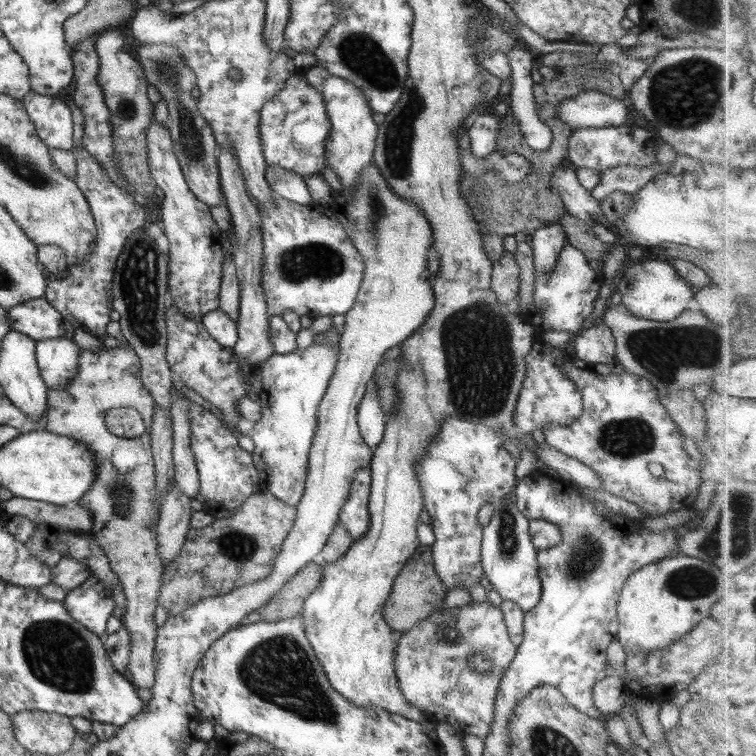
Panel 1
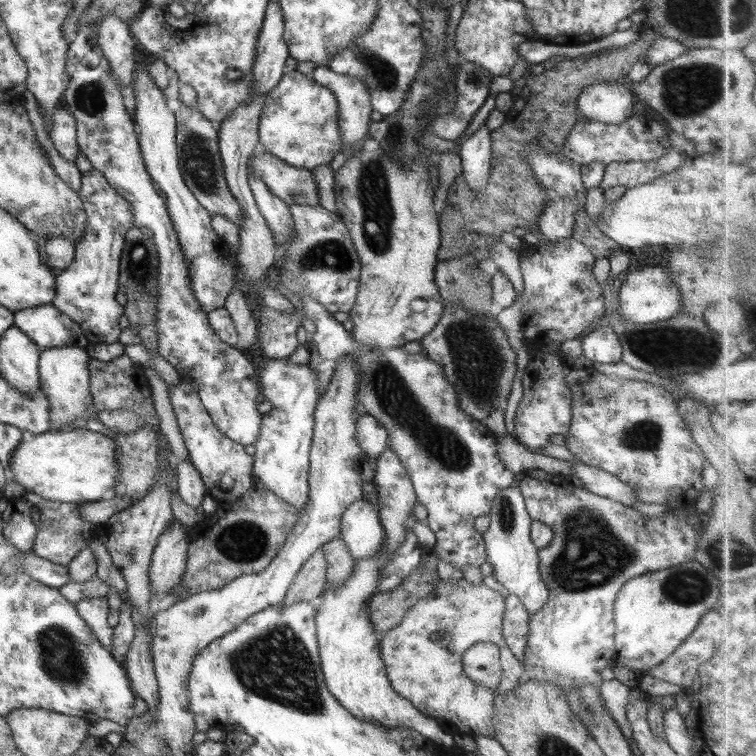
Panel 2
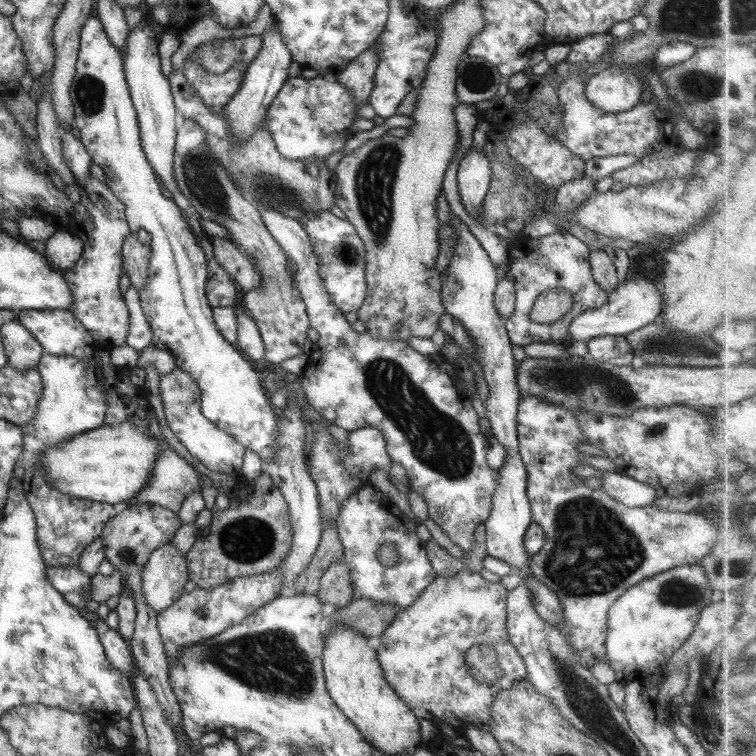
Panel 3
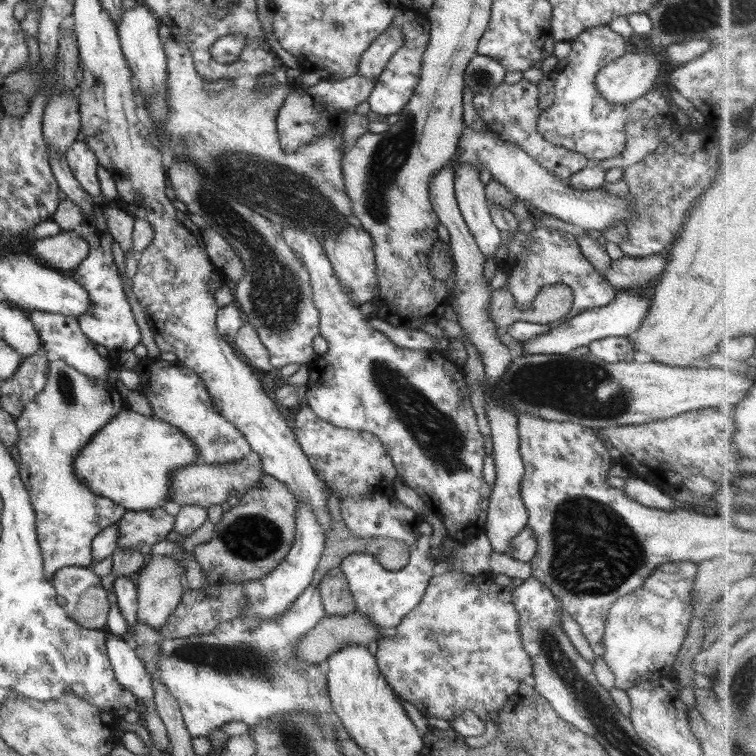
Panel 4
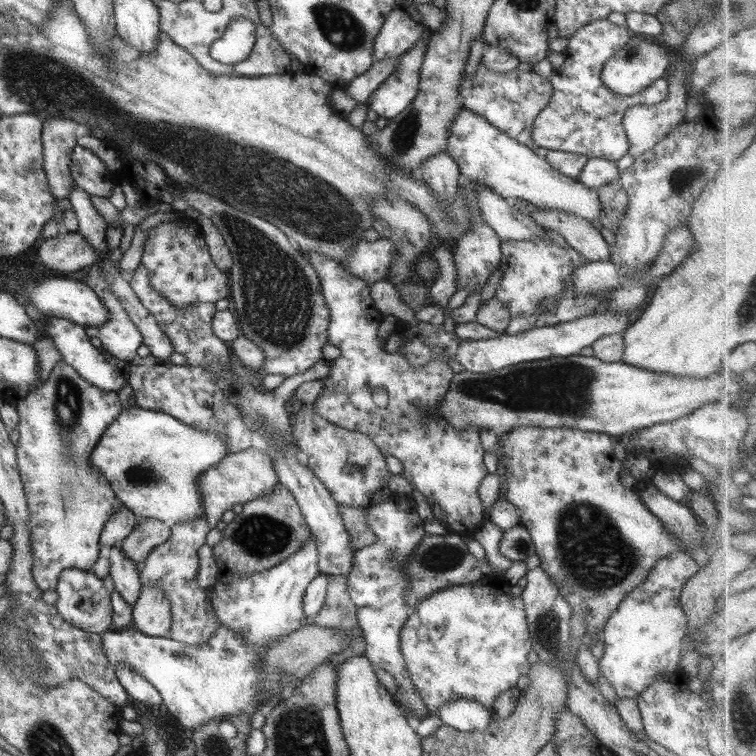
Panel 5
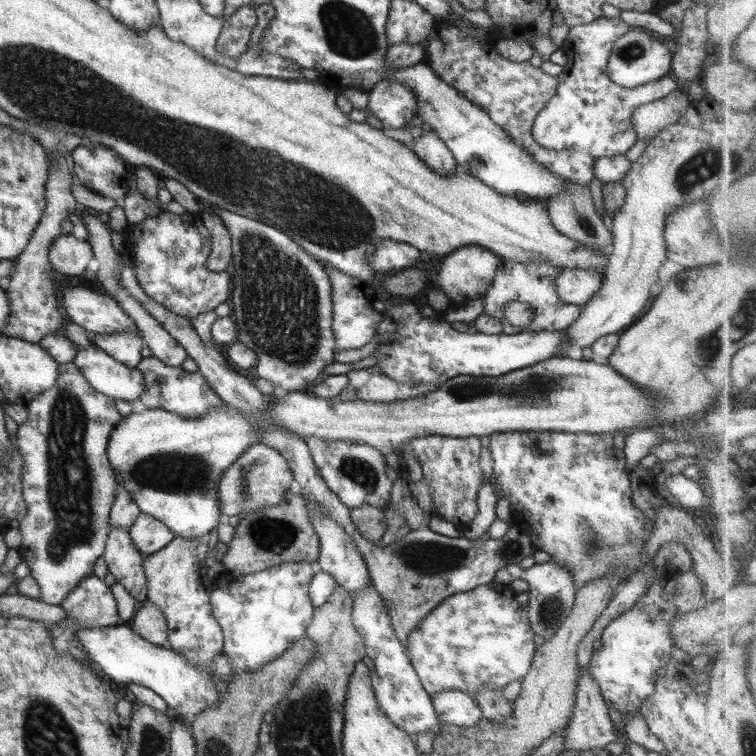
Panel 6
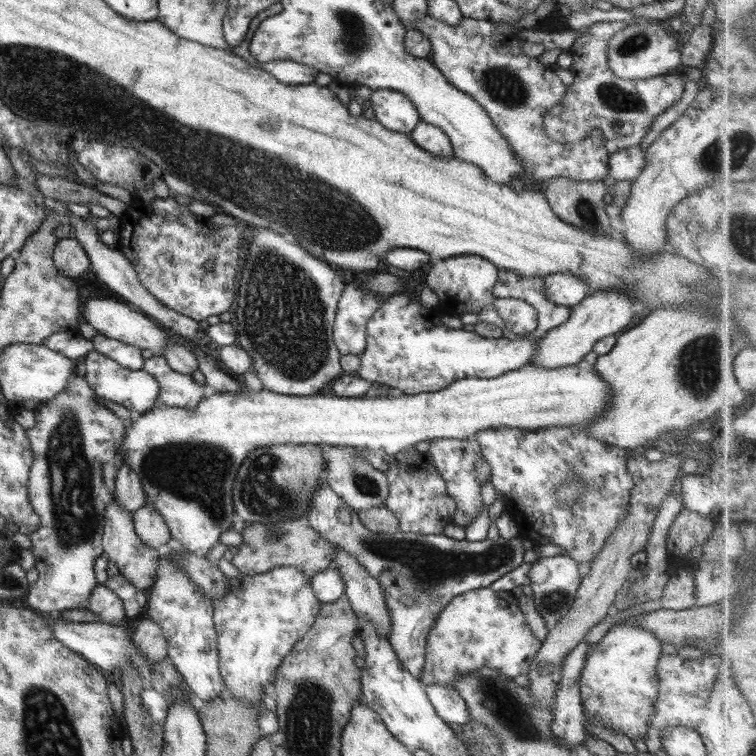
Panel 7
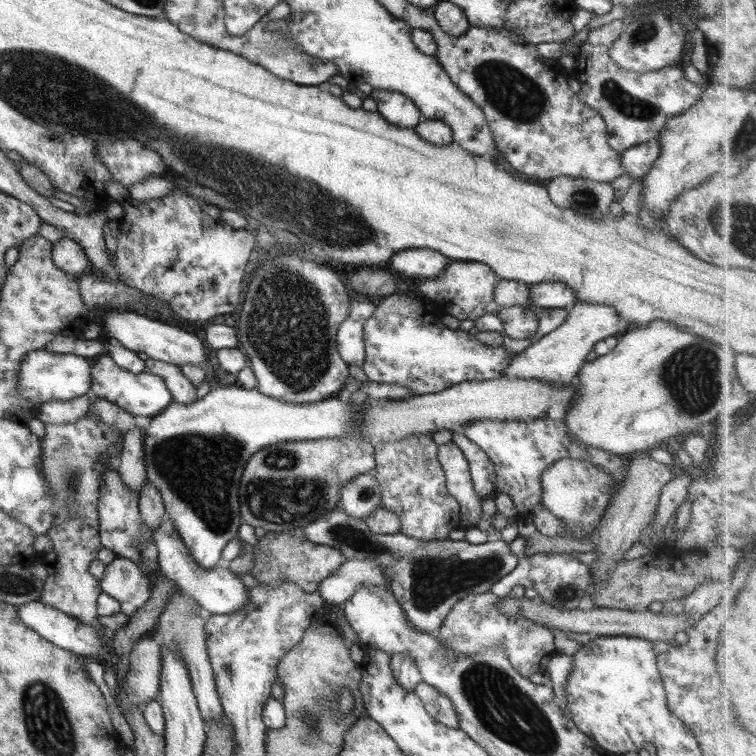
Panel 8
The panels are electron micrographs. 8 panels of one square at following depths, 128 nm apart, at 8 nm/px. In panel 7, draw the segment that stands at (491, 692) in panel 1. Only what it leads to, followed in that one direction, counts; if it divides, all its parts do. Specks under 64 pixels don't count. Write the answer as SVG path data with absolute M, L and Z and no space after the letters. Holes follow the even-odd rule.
M490 588L472 590L454 597L442 610L434 627L430 629L430 634L426 636L424 670L420 682L423 686L448 686L456 678L472 673L478 667L492 667L513 680L520 674L528 674L532 660L542 645L543 642L532 633L518 605L518 598L512 592L495 592Z

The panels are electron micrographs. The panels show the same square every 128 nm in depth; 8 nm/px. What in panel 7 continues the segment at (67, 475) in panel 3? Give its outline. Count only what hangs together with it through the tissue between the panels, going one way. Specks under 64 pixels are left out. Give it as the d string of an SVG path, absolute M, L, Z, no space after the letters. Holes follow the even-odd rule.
M536 364L524 365L518 370L511 370L506 374L497 376L496 378L460 378L451 382L446 388L438 391L430 391L429 393L420 394L403 394L396 393L395 395L380 397L380 396L366 396L362 398L342 398L337 397L328 393L319 393L314 396L296 396L296 395L286 395L286 394L276 394L271 390L262 389L259 392L249 391L247 388L242 389L242 391L229 393L220 391L210 391L208 396L202 398L202 401L198 403L198 406L194 410L180 409L178 407L166 407L166 406L156 406L146 412L146 414L140 414L140 418L135 419L134 422L126 424L126 436L122 438L122 462L123 464L130 465L130 469L140 478L140 483L142 483L142 489L144 489L144 495L146 495L146 503L150 503L152 507L156 508L158 513L162 515L164 522L168 525L172 540L179 542L183 548L186 548L191 553L196 553L200 556L206 556L208 552L213 550L213 547L217 545L220 541L220 534L226 532L226 530L232 529L232 518L234 518L234 503L232 503L232 484L234 484L234 478L238 474L238 466L246 460L247 454L256 450L257 448L262 448L264 446L272 445L282 445L282 444L315 444L315 445L326 445L332 447L348 447L348 448L360 448L360 449L370 449L378 454L390 454L394 456L396 453L402 452L402 450L408 449L408 447L422 442L422 440L434 440L440 438L453 438L466 440L472 436L476 436L480 431L488 429L500 429L502 427L519 428L526 430L538 430L546 428L556 427L585 427L594 421L606 407L608 407L608 401L610 401L610 388L608 384L596 374L596 370L582 370L578 367L578 364L574 366L562 366L562 368L542 368L542 366L536 366Z

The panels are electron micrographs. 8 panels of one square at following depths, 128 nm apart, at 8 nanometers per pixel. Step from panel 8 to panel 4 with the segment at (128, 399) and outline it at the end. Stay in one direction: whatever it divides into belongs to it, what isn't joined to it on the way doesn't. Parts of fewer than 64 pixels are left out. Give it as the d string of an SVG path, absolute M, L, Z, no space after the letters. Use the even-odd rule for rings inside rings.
M40 310L27 311L30 321L41 340L41 347L52 357L58 358L66 364L73 366L78 372L90 376L90 378L108 381L108 368L115 359L100 355L96 351L96 344L82 332L79 322L74 316L64 316L64 314L52 314L50 312L40 312Z

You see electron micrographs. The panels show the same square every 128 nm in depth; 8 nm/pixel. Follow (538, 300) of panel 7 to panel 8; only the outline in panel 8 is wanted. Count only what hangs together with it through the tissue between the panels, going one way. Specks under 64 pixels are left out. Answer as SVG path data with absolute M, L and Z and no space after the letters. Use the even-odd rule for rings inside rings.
M499 278L494 289L494 300L499 306L510 308L510 306L522 306L522 308L533 309L538 320L538 330L529 339L513 339L506 335L502 320L494 314L480 316L475 320L475 327L480 331L498 332L502 334L502 346L508 355L521 354L532 343L550 332L554 332L558 326L566 320L568 313L565 309L540 308L533 306L530 301L530 285L516 280L506 280Z

